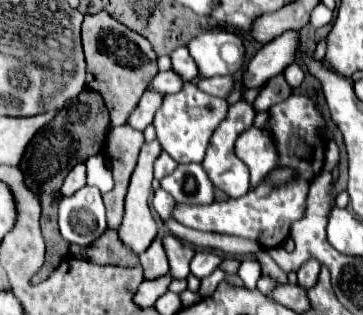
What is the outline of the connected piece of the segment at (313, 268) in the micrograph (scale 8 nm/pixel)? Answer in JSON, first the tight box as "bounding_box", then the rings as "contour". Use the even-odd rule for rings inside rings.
{"bounding_box":[298,258,320,290],"contour":[[[314,258],[306,260],[306,262],[302,264],[302,268],[298,270],[298,284],[300,284],[304,290],[312,288],[312,286],[316,284],[318,272],[320,272],[320,262],[314,260]]]}

